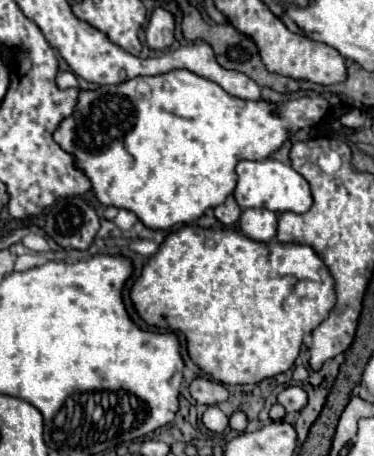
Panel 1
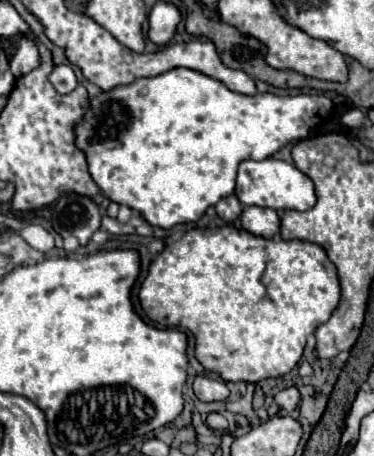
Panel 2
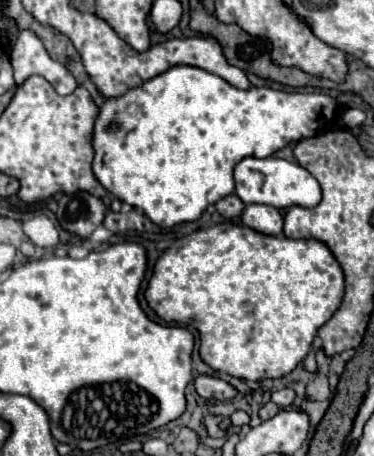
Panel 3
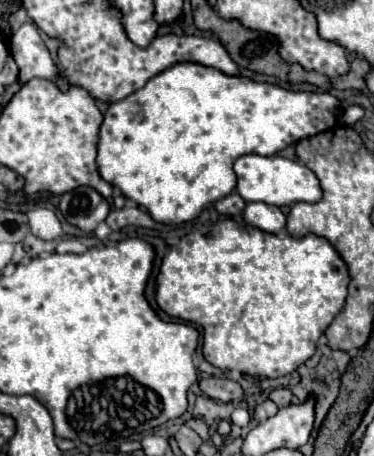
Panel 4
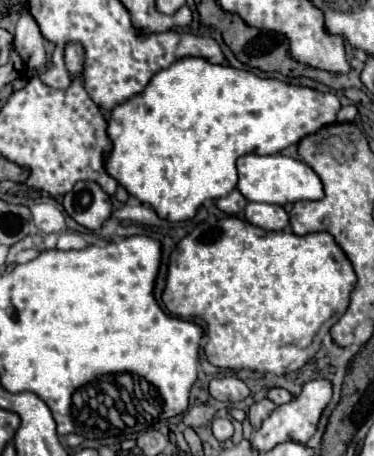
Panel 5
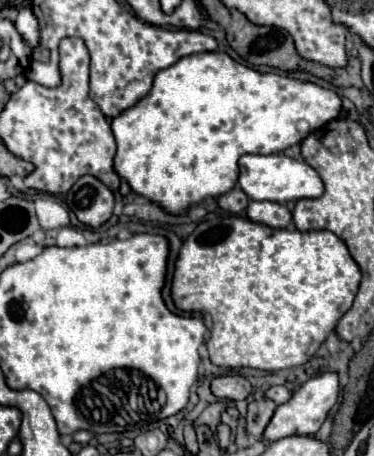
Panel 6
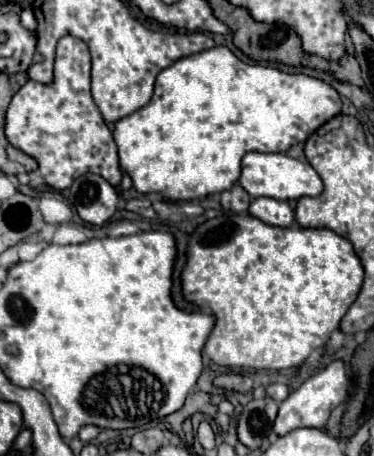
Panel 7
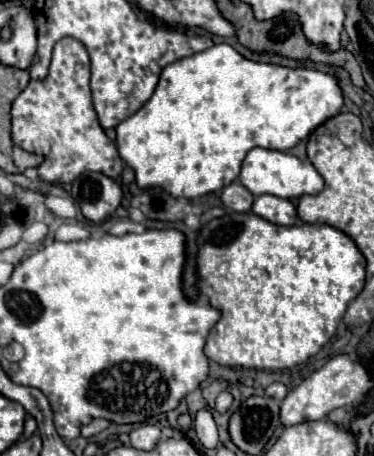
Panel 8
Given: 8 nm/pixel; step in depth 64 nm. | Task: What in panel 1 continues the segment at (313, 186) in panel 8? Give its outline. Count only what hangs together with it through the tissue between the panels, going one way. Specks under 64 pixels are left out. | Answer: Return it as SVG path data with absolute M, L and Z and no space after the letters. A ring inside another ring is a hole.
M266 158L266 160L240 160L236 166L238 184L234 188L234 198L242 210L246 208L268 208L272 212L296 212L304 214L312 206L312 194L308 182L288 164Z

